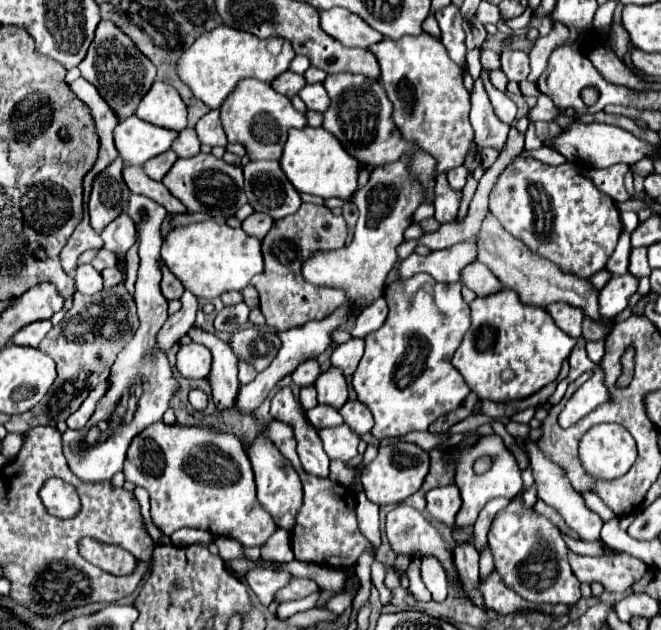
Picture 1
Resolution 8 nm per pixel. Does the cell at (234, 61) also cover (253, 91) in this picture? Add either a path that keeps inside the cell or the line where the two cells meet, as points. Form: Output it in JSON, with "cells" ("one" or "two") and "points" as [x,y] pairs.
{"cells":"two","points":[[219,109],[224,100],[229,97],[230,92],[234,91],[239,81],[246,78],[255,78],[256,80],[270,83]]}

